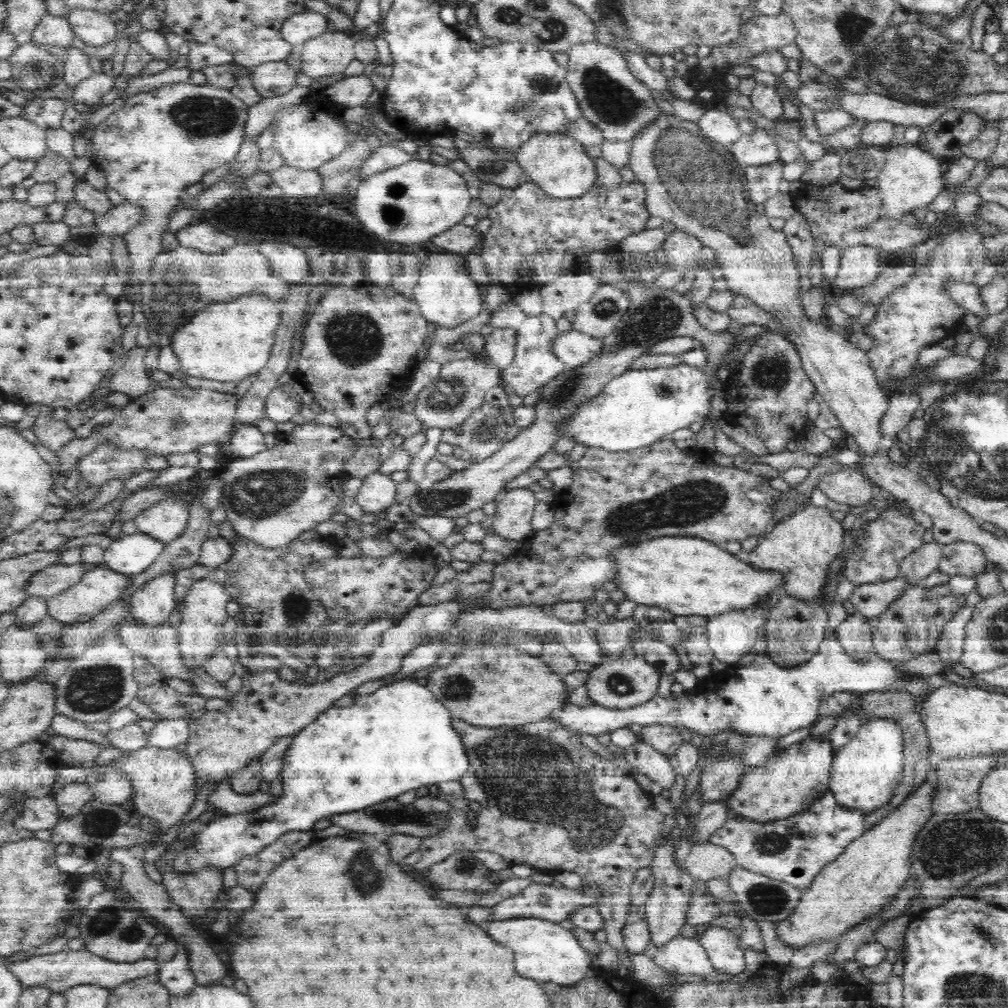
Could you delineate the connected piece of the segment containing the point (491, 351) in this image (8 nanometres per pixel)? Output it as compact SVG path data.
M493 328L485 337L485 349L491 362L500 370L506 369L515 358L517 334L510 328Z

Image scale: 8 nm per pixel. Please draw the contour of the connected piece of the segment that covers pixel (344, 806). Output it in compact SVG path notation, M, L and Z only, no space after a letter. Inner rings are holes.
M399 679L396 682L388 684L388 686L384 686L384 688L378 688L376 692L370 695L359 696L350 706L345 706L344 708L338 708L336 706L328 707L322 714L319 714L318 718L312 724L305 726L300 732L292 735L292 742L290 742L286 751L288 751L288 754L285 754L286 764L284 764L284 772L282 772L282 778L284 778L284 794L278 800L274 798L273 803L268 803L264 807L258 808L258 810L232 815L226 814L226 818L220 817L206 824L204 830L194 836L192 842L170 861L170 867L172 867L174 872L177 872L177 875L195 875L196 872L203 871L204 867L218 867L221 871L228 867L234 868L234 866L240 864L242 859L256 856L258 852L263 851L272 842L276 842L280 836L286 835L288 831L310 831L310 826L314 827L314 824L320 818L328 818L334 814L343 814L344 812L358 812L358 810L364 810L364 808L368 808L372 804L378 804L382 800L396 799L403 792L414 790L414 788L417 790L418 788L422 788L422 786L430 786L430 784L438 785L438 782L444 782L444 780L458 780L458 778L462 778L462 776L471 771L470 763L463 747L462 737L451 725L447 708L434 696L434 693L426 684L419 680Z

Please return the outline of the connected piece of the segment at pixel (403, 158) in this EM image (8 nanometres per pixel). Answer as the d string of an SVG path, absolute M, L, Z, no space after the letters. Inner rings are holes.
M381 144L376 145L376 149L370 153L370 156L364 161L364 164L359 168L359 178L365 179L372 174L382 172L387 168L400 166L409 160L412 160L413 156L406 153L400 147L384 146Z

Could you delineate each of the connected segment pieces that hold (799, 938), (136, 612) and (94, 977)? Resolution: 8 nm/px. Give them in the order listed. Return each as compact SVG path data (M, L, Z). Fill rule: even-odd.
M936 784L918 785L899 808L889 813L875 828L868 829L854 840L834 862L823 868L812 885L803 890L795 911L786 920L777 922L778 936L798 950L812 940L836 940L840 935L879 914L909 880L913 844L920 828L934 816L930 808Z
M165 572L137 588L129 598L130 618L145 627L162 627L174 611L176 575Z
M64 950L45 956L34 956L22 962L9 964L10 971L16 975L23 987L48 987L52 992L64 993L68 988L79 984L93 984L104 988L116 988L120 984L157 974L161 965L154 960L141 959L135 963L116 963L106 960L88 950Z

